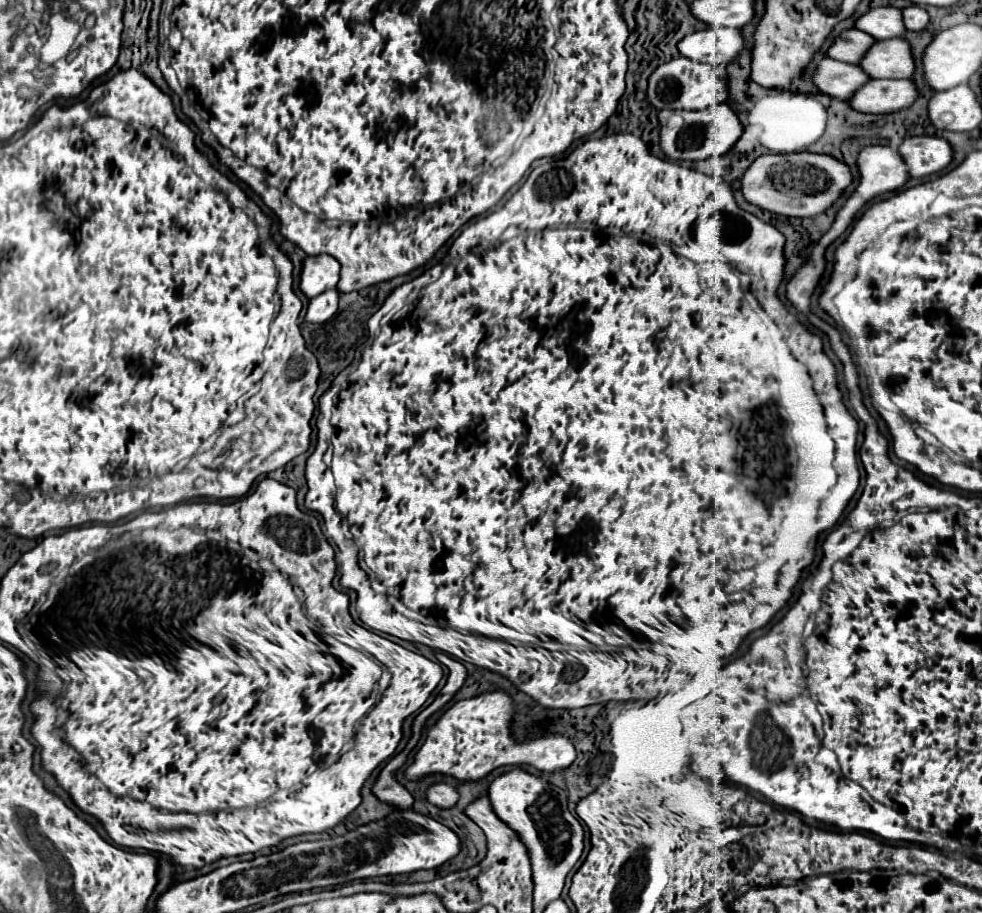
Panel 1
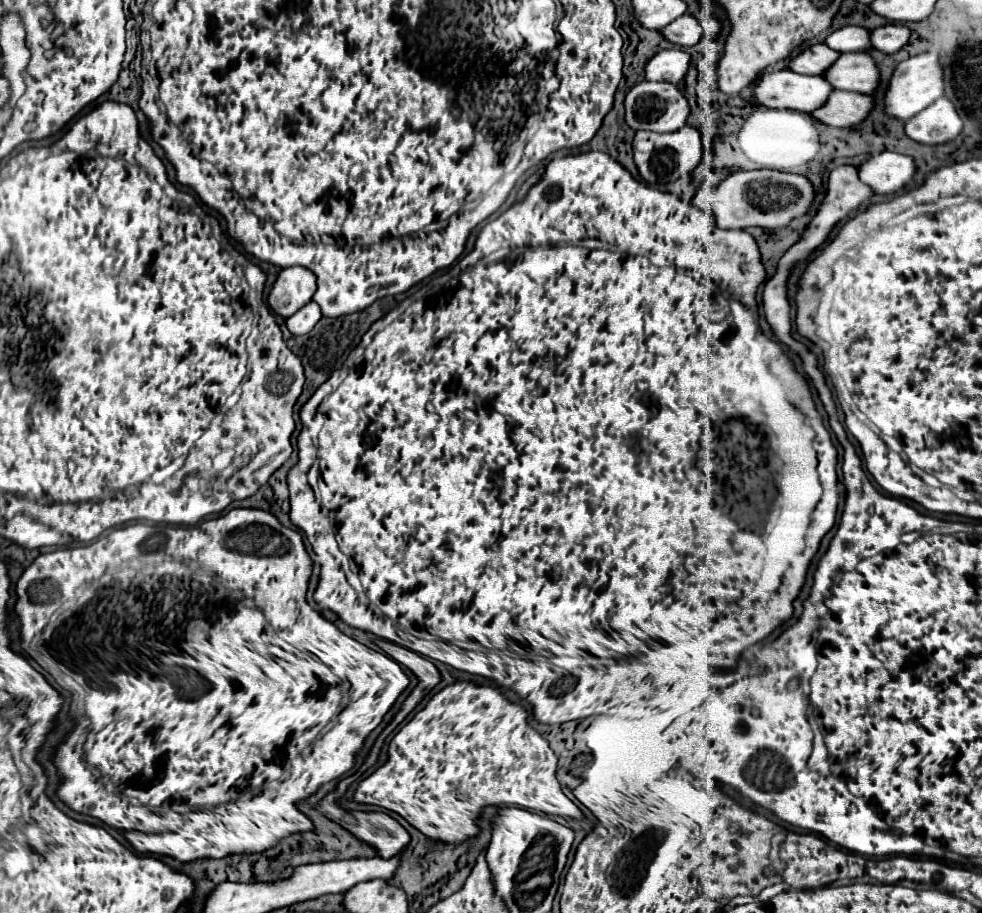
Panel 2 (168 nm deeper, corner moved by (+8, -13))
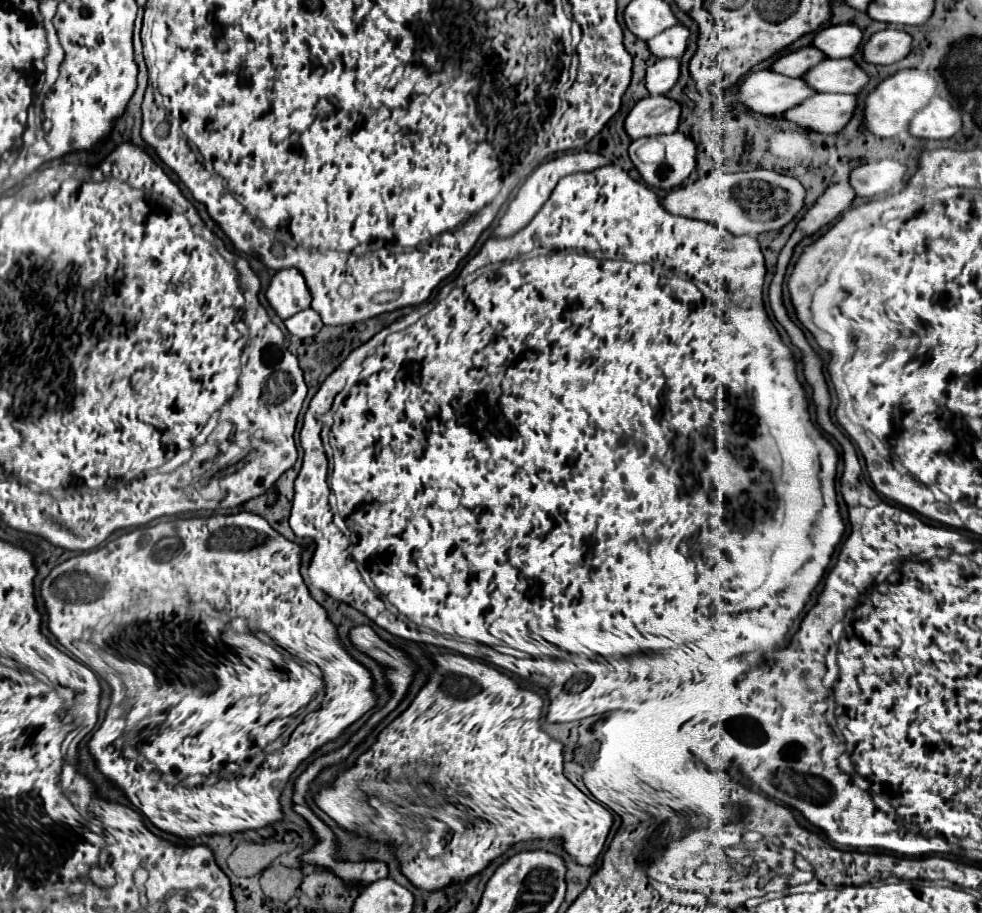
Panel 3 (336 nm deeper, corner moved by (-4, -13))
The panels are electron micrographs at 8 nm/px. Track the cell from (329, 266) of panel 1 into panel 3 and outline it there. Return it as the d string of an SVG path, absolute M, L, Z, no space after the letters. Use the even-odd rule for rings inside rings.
M286 268L274 274L266 290L266 300L282 320L310 306L306 282L296 268Z

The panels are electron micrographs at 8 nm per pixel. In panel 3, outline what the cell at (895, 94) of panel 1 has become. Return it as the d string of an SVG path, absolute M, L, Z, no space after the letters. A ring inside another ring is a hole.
M816 94L778 116L818 134L836 134L852 118L854 108L856 108L856 96Z

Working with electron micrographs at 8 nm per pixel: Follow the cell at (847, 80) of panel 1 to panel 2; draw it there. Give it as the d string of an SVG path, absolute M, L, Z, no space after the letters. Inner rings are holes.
M792 70L764 74L754 86L756 98L766 108L814 112L826 104L832 86L824 76L802 76Z

